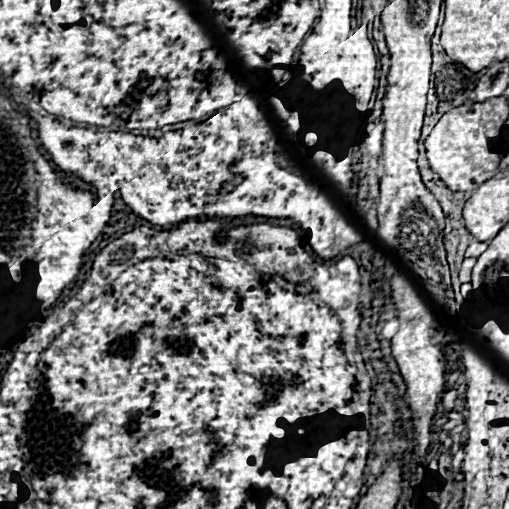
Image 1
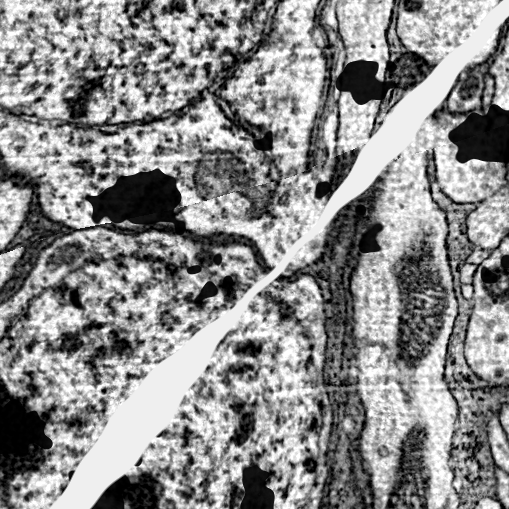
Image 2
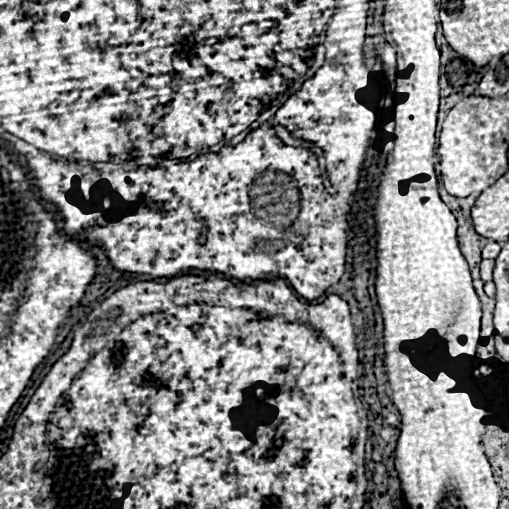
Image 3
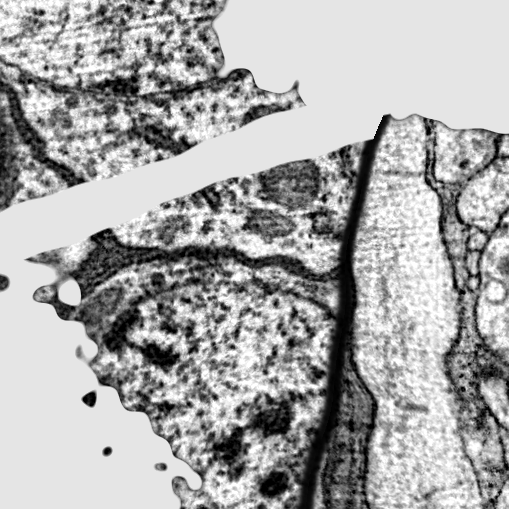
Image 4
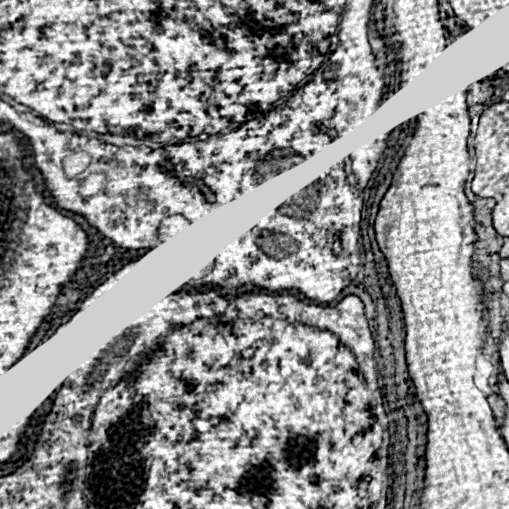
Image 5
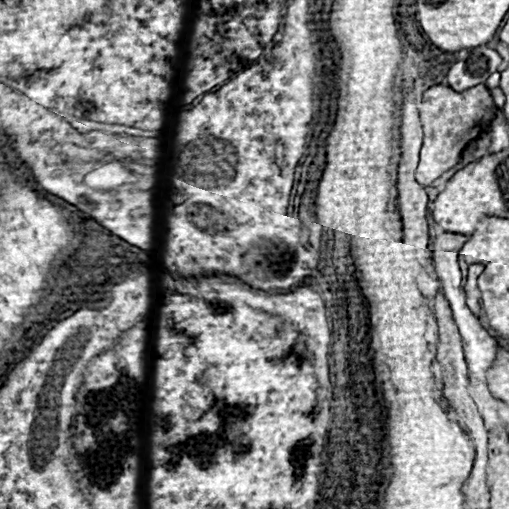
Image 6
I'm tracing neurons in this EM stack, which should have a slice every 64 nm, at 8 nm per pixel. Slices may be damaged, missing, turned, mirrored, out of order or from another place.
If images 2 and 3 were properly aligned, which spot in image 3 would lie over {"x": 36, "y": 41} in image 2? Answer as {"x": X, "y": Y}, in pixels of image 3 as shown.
{"x": 79, "y": 83}

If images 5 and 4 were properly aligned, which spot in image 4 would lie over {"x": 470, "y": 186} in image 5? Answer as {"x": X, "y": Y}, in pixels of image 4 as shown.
{"x": 432, "y": 172}

